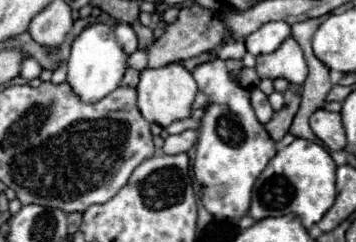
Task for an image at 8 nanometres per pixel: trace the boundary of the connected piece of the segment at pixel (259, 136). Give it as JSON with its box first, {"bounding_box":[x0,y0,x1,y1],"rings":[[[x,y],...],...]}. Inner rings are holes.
{"bounding_box":[191,59,277,219],"rings":[[[213,59],[197,65],[191,71],[199,91],[209,97],[205,115],[195,129],[197,157],[193,163],[193,171],[195,179],[201,185],[201,203],[217,219],[229,219],[231,213],[233,219],[241,219],[243,215],[247,215],[253,183],[277,153],[273,139],[269,139],[269,135],[265,135],[265,127],[257,123],[255,111],[249,101],[251,91],[239,87],[231,77],[231,73],[239,71],[241,67],[241,59]]]}

